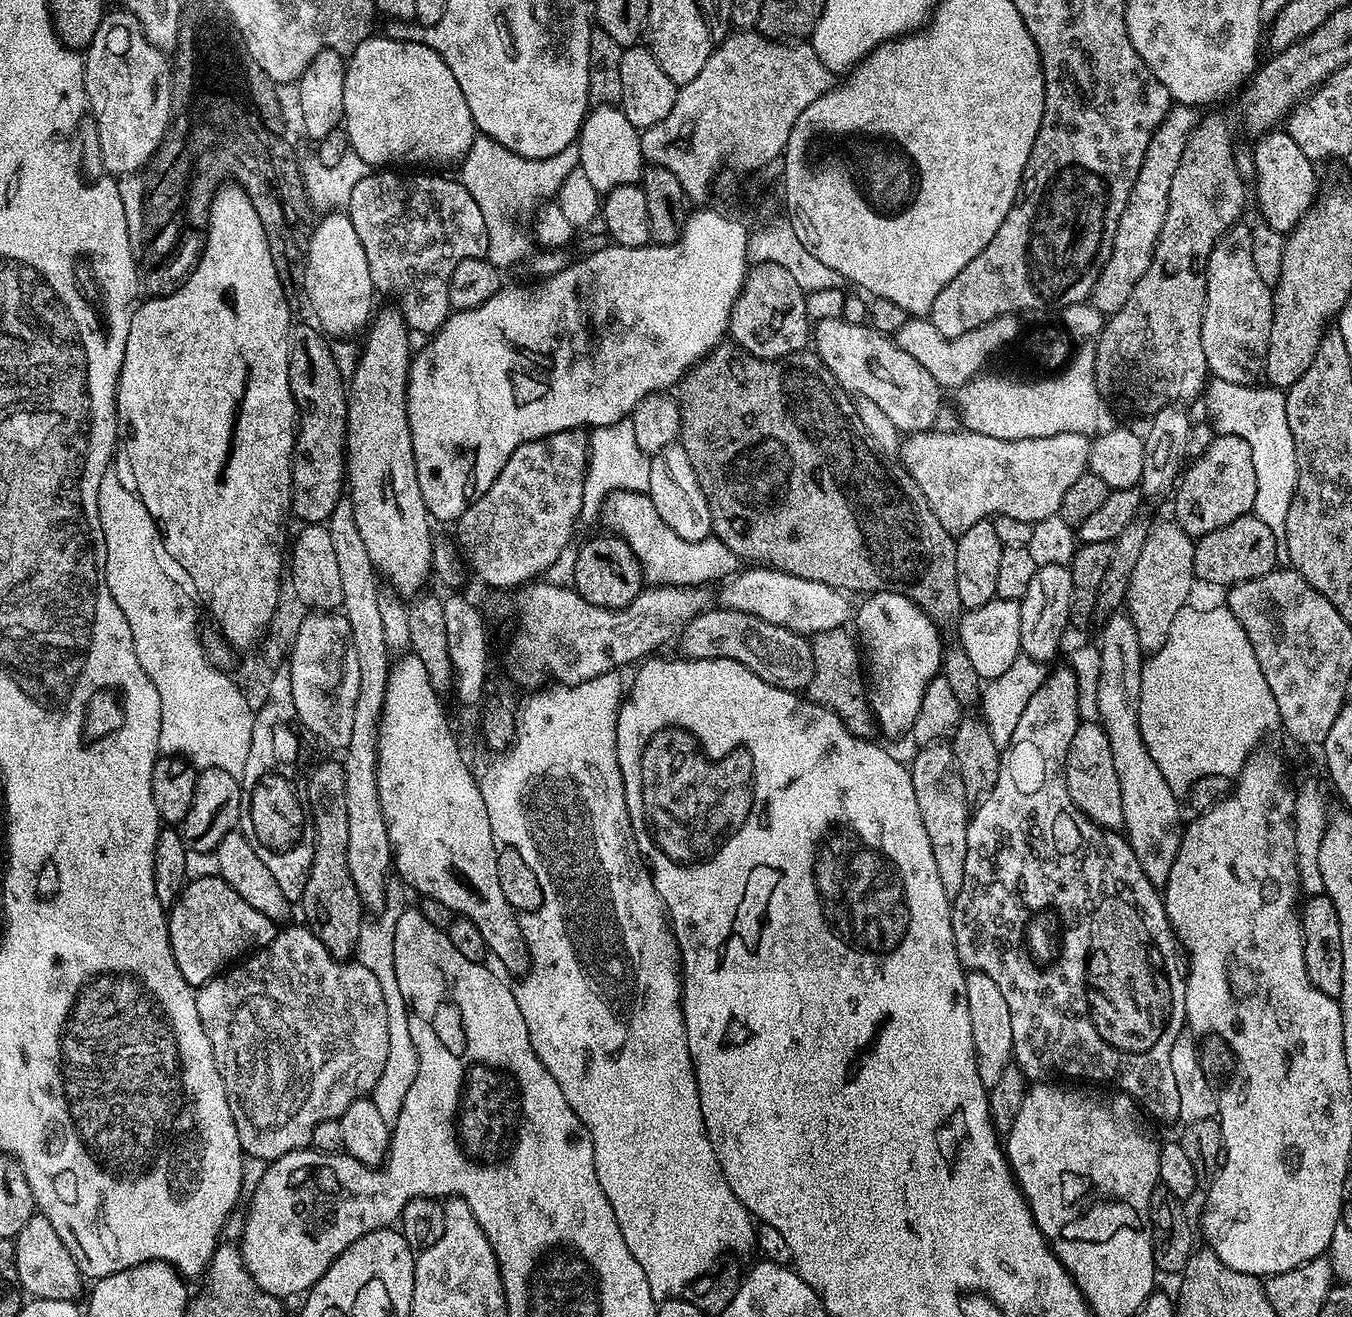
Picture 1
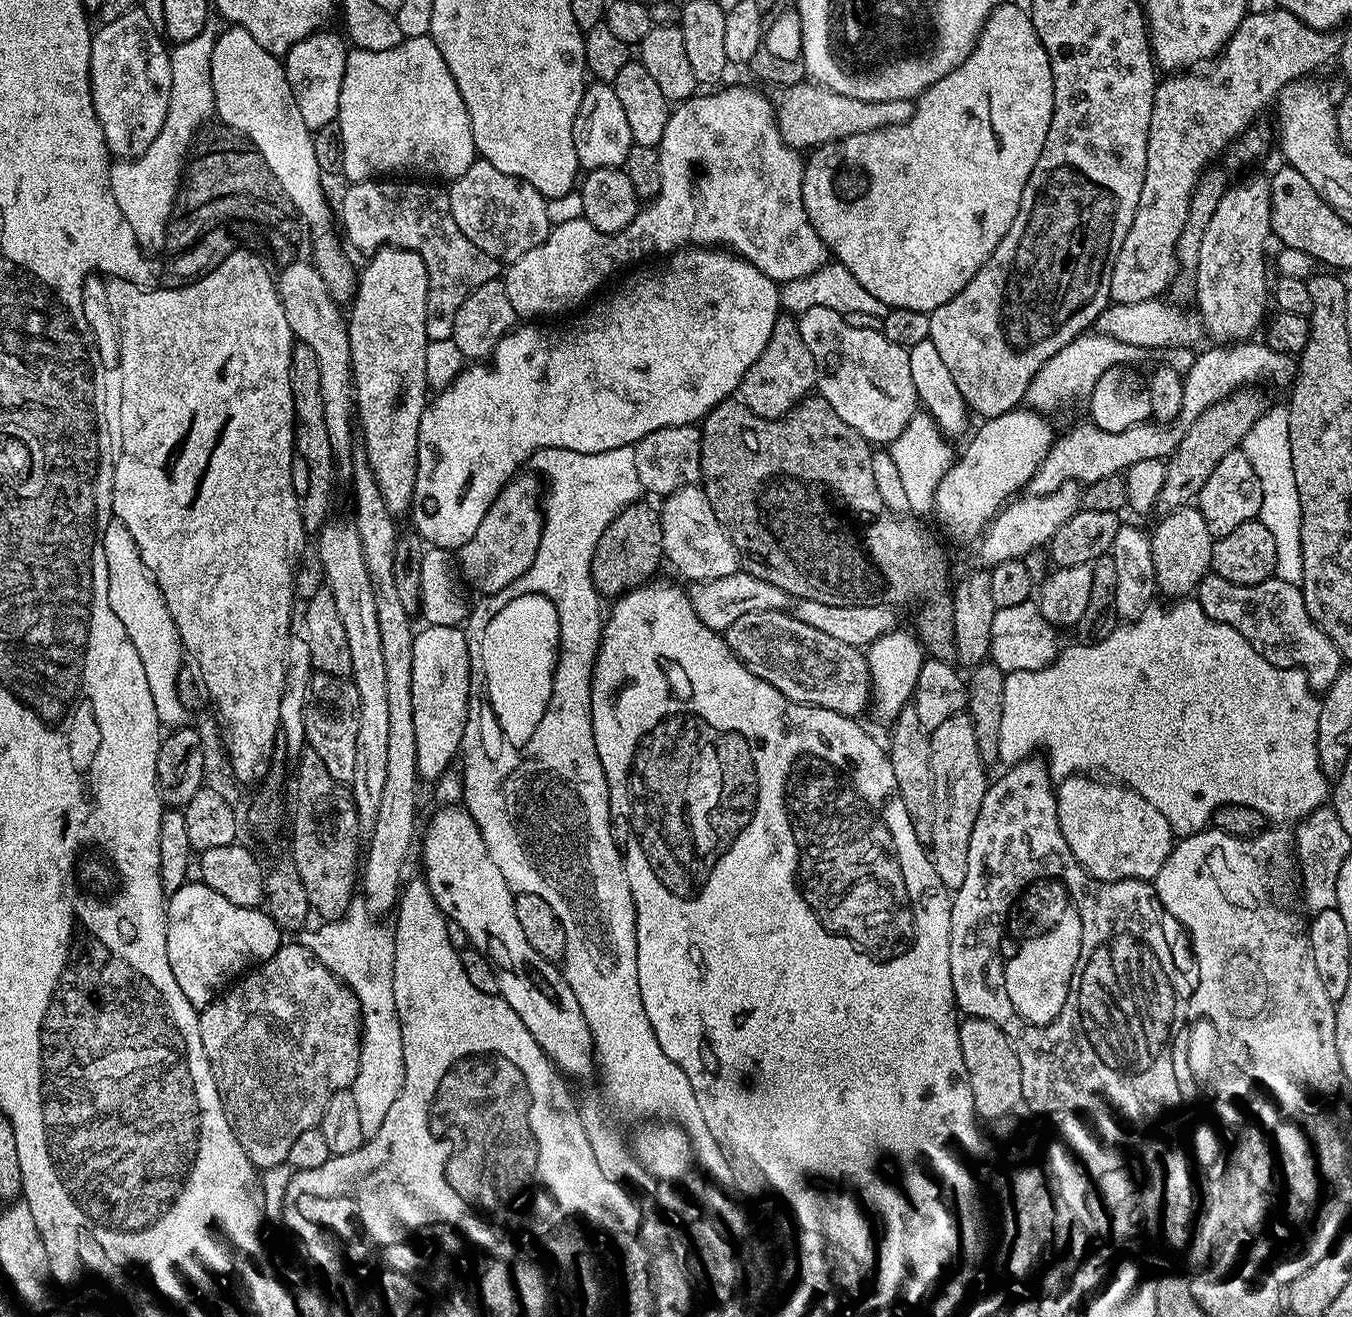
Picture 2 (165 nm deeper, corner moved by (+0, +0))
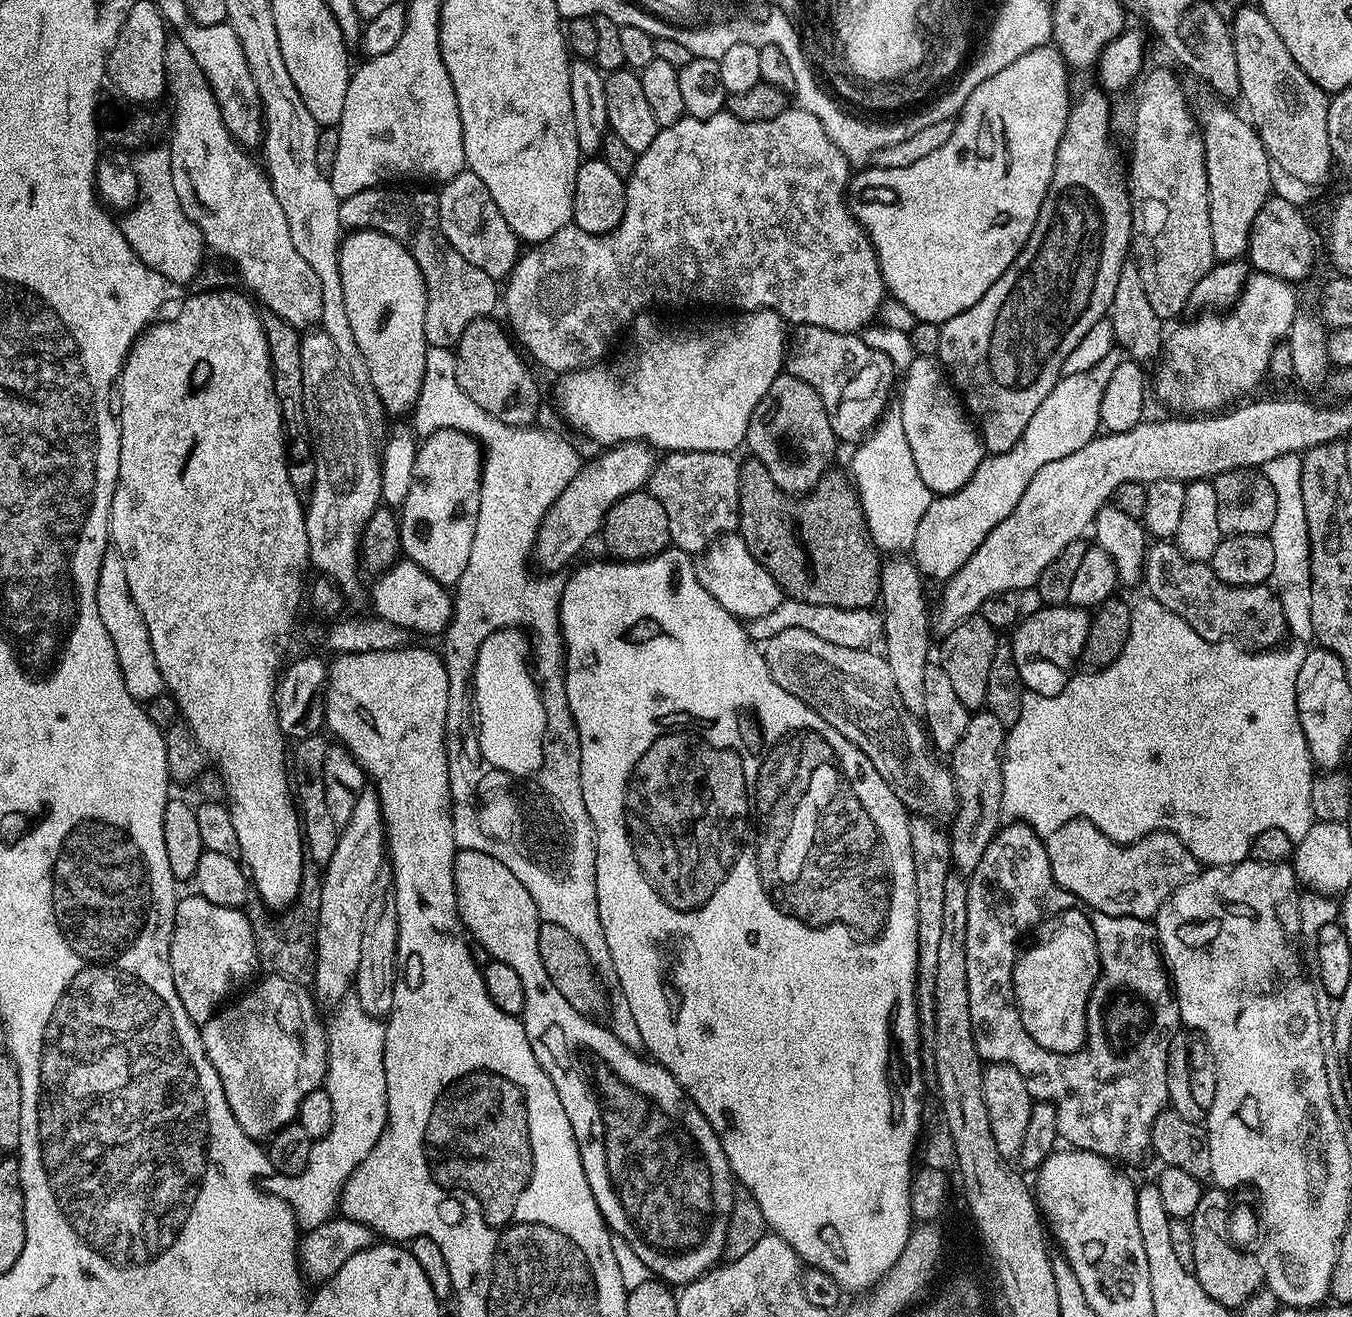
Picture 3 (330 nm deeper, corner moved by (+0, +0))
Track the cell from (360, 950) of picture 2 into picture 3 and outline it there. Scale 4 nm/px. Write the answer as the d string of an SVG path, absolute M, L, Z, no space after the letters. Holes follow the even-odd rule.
M345 998L335 1005L332 1016L332 1024L330 1020L330 1027L327 1029L328 1034L328 1075L325 1077L324 1089L332 1100L333 1122L327 1135L322 1138L315 1139L311 1146L310 1155L307 1158L306 1166L297 1175L288 1176L280 1173L275 1173L270 1177L265 1177L262 1182L263 1191L271 1193L272 1196L280 1197L283 1201L287 1202L290 1211L292 1211L296 1218L297 1227L304 1232L311 1232L318 1226L322 1225L328 1219L331 1219L336 1212L340 1192L344 1188L345 1182L348 1180L353 1170L357 1168L366 1158L366 1154L374 1148L375 1142L382 1134L382 1130L388 1124L388 1095L386 1094L386 1066L384 1065L384 1029L385 1025L381 1023L377 1017L371 1016L366 1010L362 1010L360 1001L355 998Z

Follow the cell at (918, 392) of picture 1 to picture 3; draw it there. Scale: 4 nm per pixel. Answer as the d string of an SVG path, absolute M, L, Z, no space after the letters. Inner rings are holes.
M801 324L791 329L786 340L786 372L814 386L840 442L859 442L875 428L884 409L889 407L888 391L892 388L892 379L898 376L890 358L866 346L859 335L826 330L813 324Z

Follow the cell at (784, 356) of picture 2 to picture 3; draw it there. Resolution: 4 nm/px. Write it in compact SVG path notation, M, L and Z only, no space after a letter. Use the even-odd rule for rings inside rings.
M787 374L776 376L762 402L754 406L746 437L746 448L752 451L749 453L766 466L774 483L797 498L811 492L829 471L828 463L836 447L838 441L830 426L826 406L822 406L822 398L818 398L814 386Z

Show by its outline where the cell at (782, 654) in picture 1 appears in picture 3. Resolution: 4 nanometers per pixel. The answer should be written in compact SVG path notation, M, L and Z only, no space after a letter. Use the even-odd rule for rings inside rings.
M782 630L782 634L774 634L774 638L763 641L764 661L770 670L770 678L786 690L786 694L794 694L810 710L814 710L838 734L842 734L851 744L858 746L866 758L882 774L882 778L899 794L909 813L927 816L937 822L947 821L956 815L956 780L951 771L939 764L928 733L921 721L911 716L902 704L902 698L894 687L894 677L890 666L879 651L867 648L847 648L834 646L834 642L826 642L818 638L818 634L810 634L810 630Z

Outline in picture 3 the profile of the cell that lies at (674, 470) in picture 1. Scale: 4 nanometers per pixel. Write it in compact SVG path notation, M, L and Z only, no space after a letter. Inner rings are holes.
M725 534L712 541L704 549L696 564L696 577L730 610L730 614L747 622L754 618L762 618L762 614L770 614L774 606L782 599L782 589L766 569L750 554L746 542L738 534Z

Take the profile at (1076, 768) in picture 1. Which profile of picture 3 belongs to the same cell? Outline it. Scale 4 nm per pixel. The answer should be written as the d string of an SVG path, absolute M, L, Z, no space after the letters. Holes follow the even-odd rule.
M1071 820L1064 826L1058 826L1054 834L1046 837L1050 870L1056 879L1056 885L1067 892L1073 892L1082 902L1092 907L1094 912L1111 916L1133 916L1139 920L1151 921L1158 910L1182 887L1201 871L1199 860L1186 850L1186 846L1172 832L1152 832L1133 844L1116 844L1104 834L1094 822L1089 820Z

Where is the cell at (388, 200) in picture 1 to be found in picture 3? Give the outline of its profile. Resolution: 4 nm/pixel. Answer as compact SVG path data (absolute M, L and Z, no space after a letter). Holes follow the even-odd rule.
M377 186L367 188L358 194L350 194L340 202L338 218L340 227L344 230L367 230L369 232L381 232L390 238L397 240L401 246L418 262L418 270L422 270L424 285L428 291L428 305L426 306L426 338L433 348L455 349L456 344L466 331L470 322L481 320L493 315L498 308L498 284L492 279L486 270L478 270L478 266L470 266L454 246L442 234L440 215L438 214L438 196L433 192L399 192L396 186Z

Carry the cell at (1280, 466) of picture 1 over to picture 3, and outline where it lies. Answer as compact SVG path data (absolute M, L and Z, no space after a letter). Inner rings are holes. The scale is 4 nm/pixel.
M1279 456L1262 466L1264 476L1274 486L1276 509L1274 526L1266 533L1274 546L1274 570L1272 580L1278 589L1282 610L1286 614L1288 632L1297 641L1308 642L1314 637L1314 622L1310 618L1310 594L1312 593L1312 547L1308 541L1306 510L1302 506L1301 457Z

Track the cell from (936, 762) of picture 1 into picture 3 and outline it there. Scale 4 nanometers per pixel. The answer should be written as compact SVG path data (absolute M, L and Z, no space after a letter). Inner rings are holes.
M986 710L969 715L966 734L950 754L950 771L956 780L956 815L951 821L950 839L952 841L952 867L959 875L967 878L982 862L986 846L996 837L1002 824L1000 803L1004 793L1002 766L1004 761L1004 738L1006 725L998 722L994 714Z

